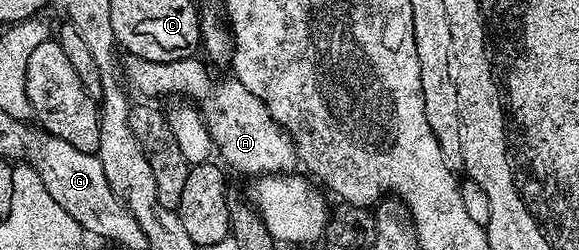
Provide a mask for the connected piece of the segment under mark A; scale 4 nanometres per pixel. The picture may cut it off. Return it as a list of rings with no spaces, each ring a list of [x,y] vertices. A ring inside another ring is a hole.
[[[197,55],[171,63],[130,56],[126,56],[123,61],[123,77],[134,94],[142,93],[145,96],[142,98],[157,99],[153,97],[169,97],[174,93],[177,96],[174,98],[188,99],[200,109],[216,152],[219,157],[221,153],[220,160],[230,170],[238,169],[241,173],[249,173],[248,175],[294,172],[299,165],[297,146],[286,135],[281,125],[275,123],[271,111],[267,111],[265,104],[255,99],[255,95],[251,95],[251,91],[247,91],[247,87],[243,87],[243,83],[239,83],[236,77],[226,75],[220,81],[219,78],[213,77],[212,71],[214,72]]]

